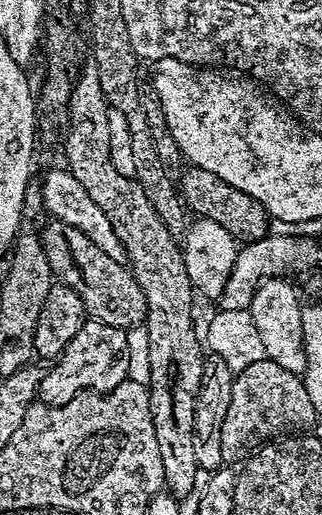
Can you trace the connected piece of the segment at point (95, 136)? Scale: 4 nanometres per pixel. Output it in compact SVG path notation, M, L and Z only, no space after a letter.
M86 63L81 66L78 74L78 80L74 83L74 90L70 96L70 107L68 112L68 130L70 134L66 137L66 161L65 168L70 170L72 175L76 175L76 183L80 183L80 187L84 187L84 191L88 191L88 195L92 199L92 203L96 203L96 207L100 207L100 211L104 211L104 215L108 215L108 223L112 223L112 231L116 231L116 235L120 239L120 243L126 252L126 261L129 268L137 281L140 282L140 291L144 291L144 299L146 300L146 334L148 335L148 363L150 364L150 379L148 388L150 390L150 410L152 411L152 427L156 427L156 444L160 446L160 459L164 462L164 485L173 496L179 499L185 499L194 489L194 484L198 481L200 470L196 463L196 443L194 442L194 416L196 415L196 399L198 392L202 390L202 365L190 365L190 297L192 298L192 286L189 281L179 279L179 281L170 281L173 277L181 278L184 270L182 268L182 251L180 248L179 238L174 237L168 231L168 227L164 227L164 223L160 223L160 217L156 215L156 209L152 207L152 199L148 199L148 195L144 195L144 187L140 187L140 183L133 177L125 177L120 175L120 171L116 171L116 167L112 167L112 155L110 154L110 114L112 110L106 104L104 95L100 91L100 75L96 71L93 63Z

